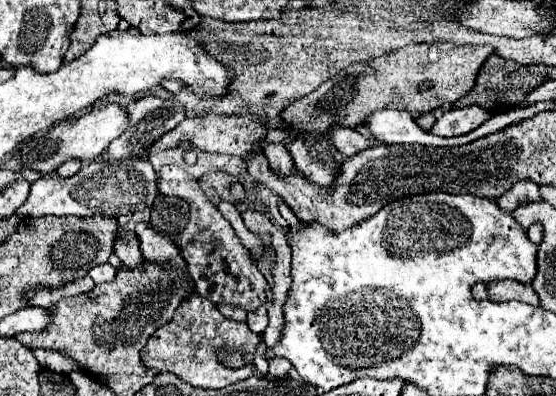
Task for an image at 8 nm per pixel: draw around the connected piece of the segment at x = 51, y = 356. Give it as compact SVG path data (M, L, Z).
M35 349L33 355L37 357L37 361L39 361L41 367L51 369L51 371L55 371L55 373L69 373L69 371L79 369L73 359L67 359L67 357L63 357L61 353L51 351L51 349Z

